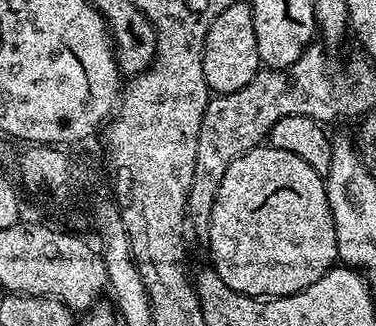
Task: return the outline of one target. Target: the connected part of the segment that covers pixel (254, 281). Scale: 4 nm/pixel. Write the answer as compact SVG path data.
M259 147L228 163L224 179L216 191L210 220L210 257L212 268L232 287L232 291L249 297L287 297L312 287L338 261L336 227L328 207L323 174L312 171L304 159L288 155L288 151Z

